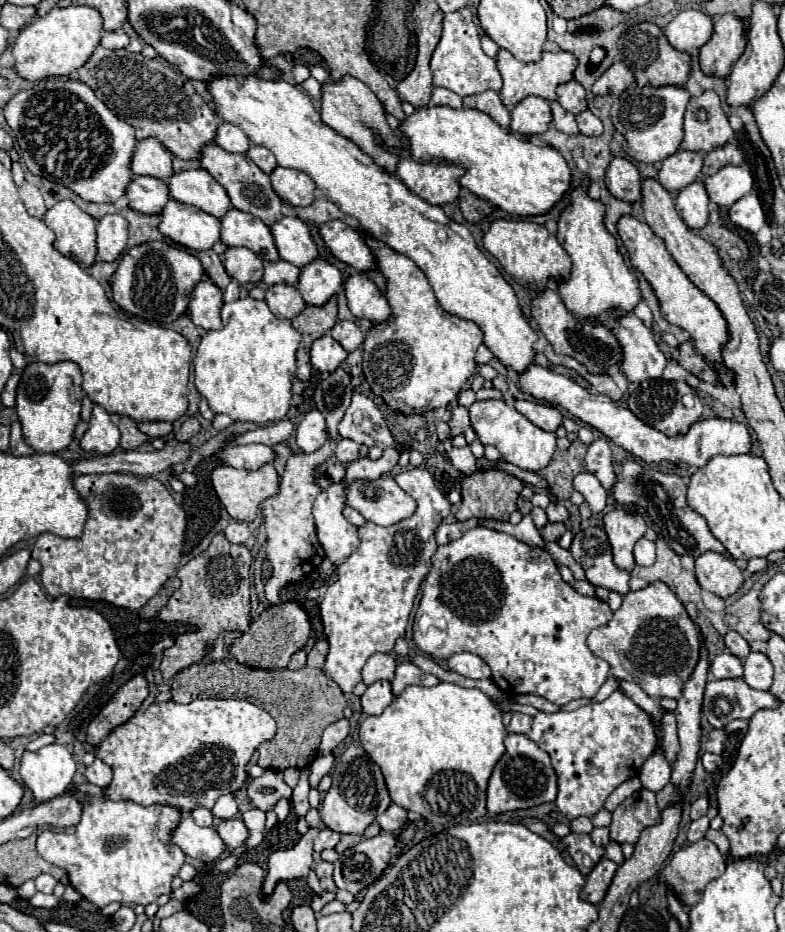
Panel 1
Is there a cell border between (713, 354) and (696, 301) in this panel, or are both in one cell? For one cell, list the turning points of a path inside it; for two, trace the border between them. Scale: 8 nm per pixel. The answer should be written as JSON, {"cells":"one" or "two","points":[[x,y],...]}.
{"cells":"one","points":[[712,319]]}

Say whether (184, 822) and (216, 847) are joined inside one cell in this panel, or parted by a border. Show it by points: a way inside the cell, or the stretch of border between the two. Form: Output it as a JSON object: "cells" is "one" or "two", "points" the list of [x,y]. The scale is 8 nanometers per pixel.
{"cells":"one","points":[[201,835]]}

